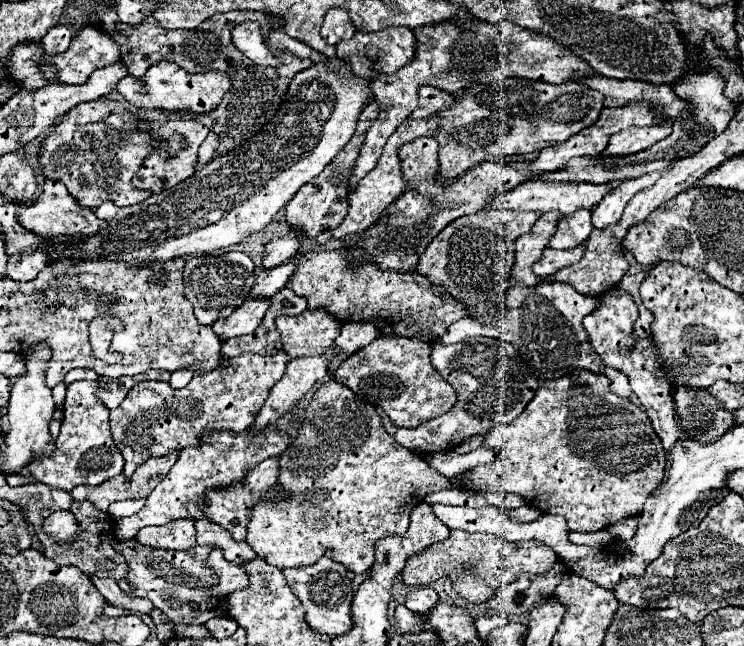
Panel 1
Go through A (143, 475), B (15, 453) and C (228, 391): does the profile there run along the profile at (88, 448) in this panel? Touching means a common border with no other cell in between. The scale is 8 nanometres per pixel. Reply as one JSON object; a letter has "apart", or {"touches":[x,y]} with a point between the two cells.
{"A":{"touches":[96,485]},"B":{"touches":[44,457]},"C":{"touches":[114,442]}}

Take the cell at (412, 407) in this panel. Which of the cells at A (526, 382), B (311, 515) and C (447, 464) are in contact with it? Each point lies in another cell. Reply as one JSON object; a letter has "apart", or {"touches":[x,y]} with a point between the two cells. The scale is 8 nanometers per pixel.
{"A":{"touches":[446,381]},"B":{"touches":[356,394]},"C":"apart"}

